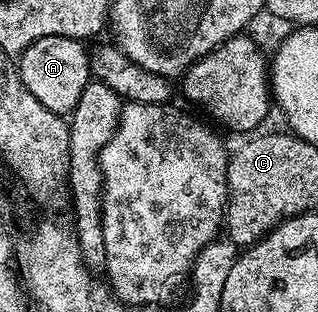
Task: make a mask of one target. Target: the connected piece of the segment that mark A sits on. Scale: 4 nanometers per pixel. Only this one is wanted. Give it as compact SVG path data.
M58 35L39 37L39 41L27 45L27 49L20 52L17 72L39 105L65 117L74 111L80 95L91 82L89 56L86 44L80 39Z

